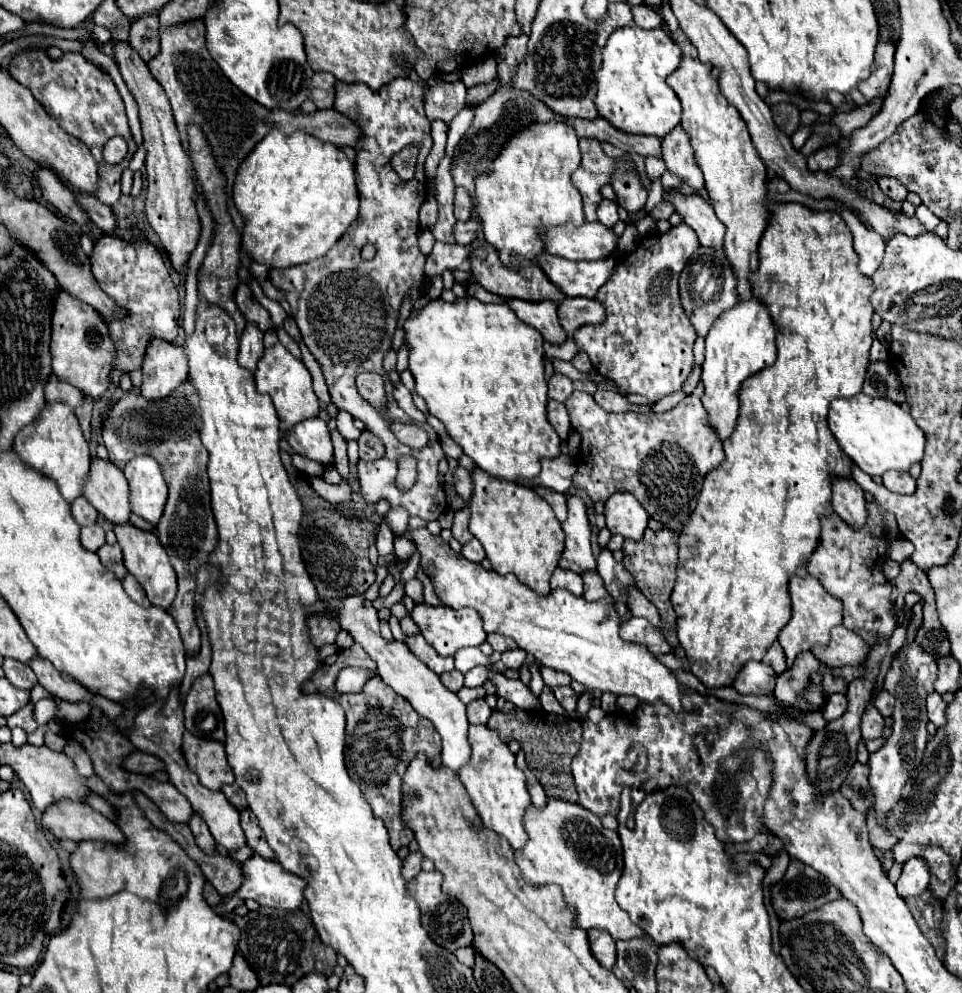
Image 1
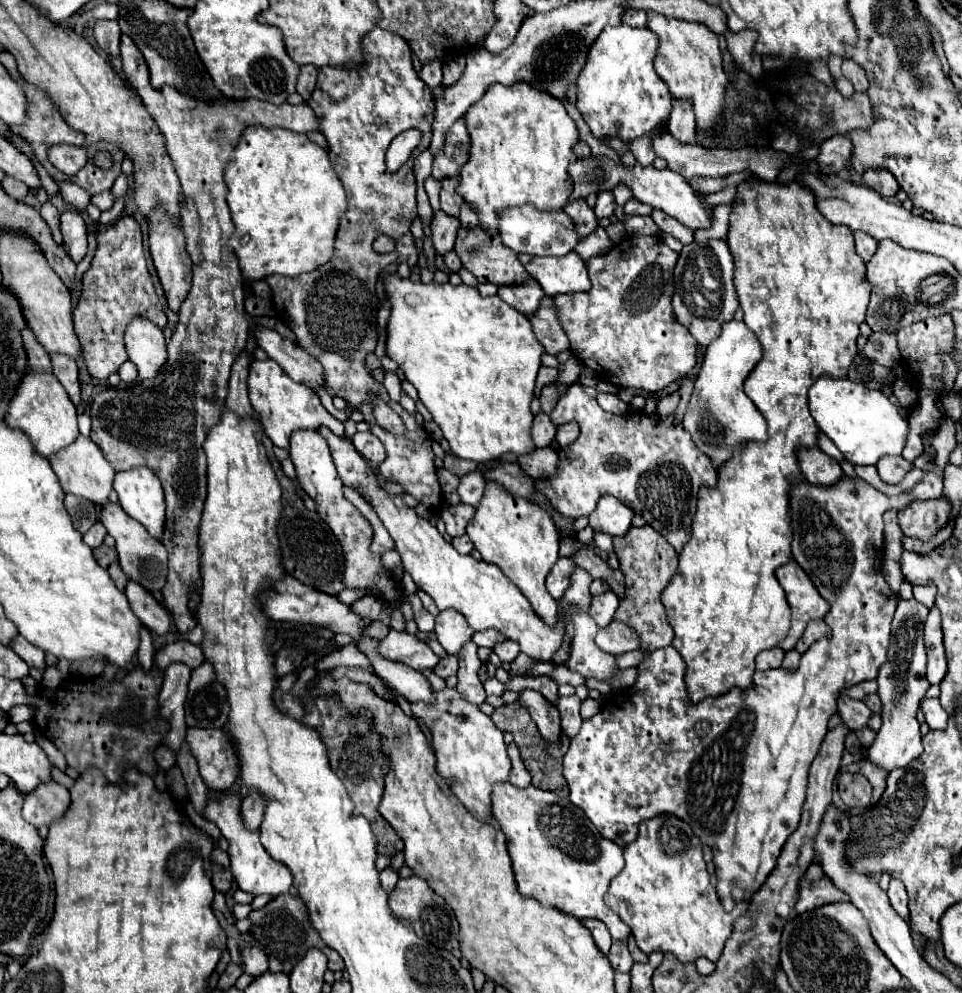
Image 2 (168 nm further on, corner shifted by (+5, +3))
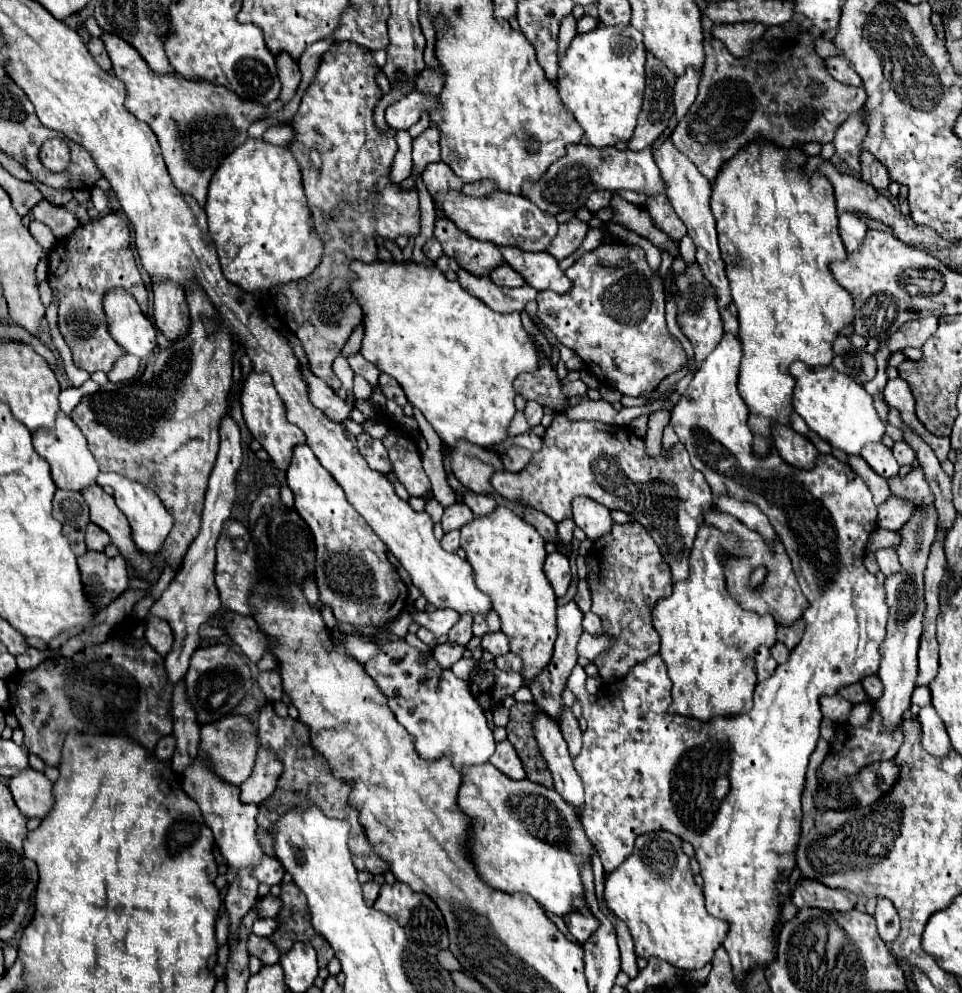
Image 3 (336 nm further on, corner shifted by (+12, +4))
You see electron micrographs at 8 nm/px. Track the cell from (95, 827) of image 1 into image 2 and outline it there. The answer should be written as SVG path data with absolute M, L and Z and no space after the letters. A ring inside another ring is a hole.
M51 781L51 783L41 783L31 791L31 795L25 795L25 805L23 805L23 819L35 827L49 825L51 819L57 819L67 811L71 803L69 791Z

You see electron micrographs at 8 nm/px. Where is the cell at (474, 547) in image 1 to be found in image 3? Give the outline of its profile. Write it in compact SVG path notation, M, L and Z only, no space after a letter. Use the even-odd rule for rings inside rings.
M448 532L448 534L444 534L444 538L442 538L442 548L446 550L446 552L456 552L458 548L460 548L460 532Z

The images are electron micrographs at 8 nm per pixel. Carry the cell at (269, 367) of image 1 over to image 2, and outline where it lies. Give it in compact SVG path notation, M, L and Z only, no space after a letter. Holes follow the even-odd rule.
M273 359L265 361L253 361L249 367L247 377L249 387L249 401L253 405L253 411L259 413L261 423L265 427L265 435L281 449L289 451L289 437L297 429L317 429L319 425L327 425L335 435L343 435L343 423L337 421L333 415L327 413L327 409L321 405L319 397L303 383L295 383Z

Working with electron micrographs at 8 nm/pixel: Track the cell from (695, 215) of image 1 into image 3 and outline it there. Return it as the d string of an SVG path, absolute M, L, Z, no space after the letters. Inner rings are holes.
M576 144L570 146L566 156L556 160L544 178L536 182L536 186L528 186L526 198L530 198L540 210L548 210L550 214L558 214L562 210L578 210L586 204L588 196L596 190L632 190L644 196L658 196L666 194L666 182L662 178L660 168L654 162L652 150L642 150L642 152L632 152L632 150L622 150L618 152L616 148L596 148L588 144Z

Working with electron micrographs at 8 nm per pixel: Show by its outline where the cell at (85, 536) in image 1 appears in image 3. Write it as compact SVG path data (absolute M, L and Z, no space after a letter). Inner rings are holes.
M88 524L88 528L86 528L86 546L90 548L90 550L104 550L104 546L106 544L110 544L110 536L104 532L104 530L100 530L96 524Z

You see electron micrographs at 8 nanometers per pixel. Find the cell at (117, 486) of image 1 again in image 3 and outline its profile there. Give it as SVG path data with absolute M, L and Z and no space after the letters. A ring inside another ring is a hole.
M60 412L60 418L56 420L54 434L44 434L44 430L42 430L42 434L32 434L32 442L34 442L36 452L50 464L52 480L60 490L76 488L80 492L80 490L96 484L96 478L100 474L98 462L96 462L96 458L92 458L92 452L88 450L88 442L84 438L84 434L80 432L80 428L64 412Z

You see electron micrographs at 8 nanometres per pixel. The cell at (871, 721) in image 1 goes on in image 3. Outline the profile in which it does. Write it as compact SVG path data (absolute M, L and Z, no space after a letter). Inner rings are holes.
M834 694L834 696L820 698L820 708L822 708L824 718L828 718L832 722L846 722L850 716L850 710L852 710L852 702L848 702L840 694Z

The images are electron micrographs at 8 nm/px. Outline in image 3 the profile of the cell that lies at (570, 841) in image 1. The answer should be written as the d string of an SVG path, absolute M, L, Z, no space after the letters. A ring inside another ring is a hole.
M488 764L472 766L472 770L462 776L458 802L460 810L466 810L466 814L476 820L476 830L472 830L472 858L476 858L480 876L490 886L496 886L498 890L504 890L508 894L526 892L554 916L566 916L568 912L572 912L574 900L582 900L584 906L588 906L586 888L580 874L582 868L592 862L594 846L592 842L588 842L584 826L574 808L556 790L544 788L536 782L530 782L528 778L510 780L492 764Z

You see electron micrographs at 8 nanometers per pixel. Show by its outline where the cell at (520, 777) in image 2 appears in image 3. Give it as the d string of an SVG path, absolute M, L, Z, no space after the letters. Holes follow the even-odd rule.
M502 740L498 742L496 746L496 752L492 756L492 766L496 766L500 772L504 772L508 778L512 780L522 780L526 778L524 770L522 770L522 762L514 750L514 746L508 742L508 740Z

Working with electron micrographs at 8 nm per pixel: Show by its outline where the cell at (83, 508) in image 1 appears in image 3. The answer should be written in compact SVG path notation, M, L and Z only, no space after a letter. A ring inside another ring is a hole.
M56 490L54 494L54 518L62 522L62 532L70 540L72 550L76 556L86 552L84 544L84 530L90 522L88 518L88 504L84 502L80 492L68 492L68 490Z

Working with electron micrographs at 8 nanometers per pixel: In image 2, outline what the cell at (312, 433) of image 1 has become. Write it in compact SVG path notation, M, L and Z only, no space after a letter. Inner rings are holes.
M313 429L313 431L295 431L291 435L291 453L289 453L295 473L297 473L297 483L301 489L315 501L319 517L331 527L333 535L343 543L343 557L347 559L347 569L343 571L343 583L347 583L347 589L357 589L363 595L377 597L385 605L397 605L401 601L403 587L395 579L395 575L383 567L381 555L371 553L369 545L373 541L373 527L371 523L359 513L359 509L345 499L343 495L343 483L337 475L337 469L333 465L327 441Z

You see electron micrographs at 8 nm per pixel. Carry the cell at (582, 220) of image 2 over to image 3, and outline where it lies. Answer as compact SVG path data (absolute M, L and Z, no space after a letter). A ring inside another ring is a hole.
M576 216L570 218L568 222L560 224L560 230L552 242L552 246L548 248L548 252L558 258L558 260L564 260L566 256L570 256L572 252L576 252L584 240L588 232L588 224L578 220Z

